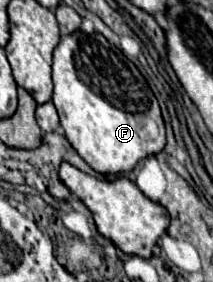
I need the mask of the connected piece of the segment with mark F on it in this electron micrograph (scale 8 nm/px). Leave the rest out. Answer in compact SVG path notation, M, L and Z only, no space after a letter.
M84 31L62 35L60 43L54 49L52 79L54 79L52 103L58 109L64 135L70 141L70 145L76 149L76 153L94 171L128 173L134 169L138 161L162 151L162 147L166 145L164 121L154 93L150 91L146 79L136 69L136 65L118 47L114 47L104 35L100 33L88 35Z

